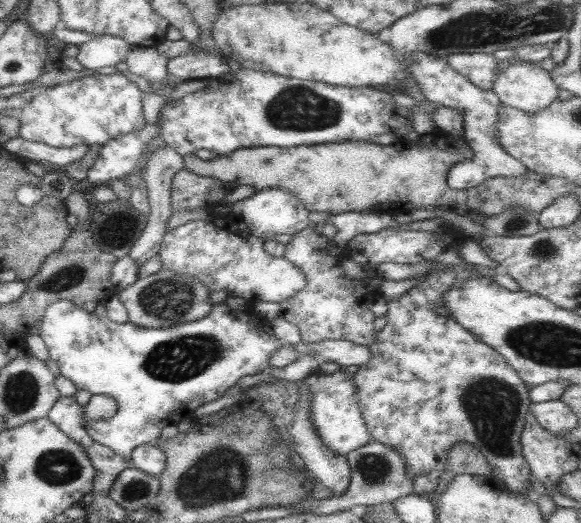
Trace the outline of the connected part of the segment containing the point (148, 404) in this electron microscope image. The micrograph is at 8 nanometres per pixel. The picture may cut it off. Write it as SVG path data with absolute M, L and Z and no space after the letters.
M56 300L43 311L39 320L39 336L48 350L48 360L58 368L62 377L69 379L76 389L90 395L107 395L116 402L117 410L108 419L83 419L84 429L96 443L110 448L131 467L131 449L137 445L156 446L160 429L185 417L191 417L197 404L222 397L240 377L260 373L271 355L278 350L279 340L259 330L258 324L269 326L265 318L256 320L251 310L234 311L224 302L213 304L209 314L190 323L172 327L138 327L132 323L113 322L106 316L87 312L68 300Z

